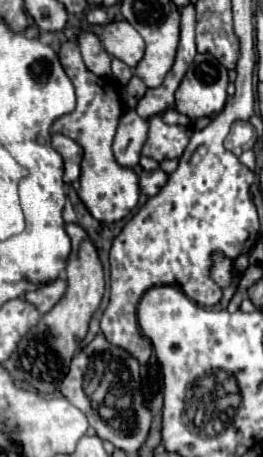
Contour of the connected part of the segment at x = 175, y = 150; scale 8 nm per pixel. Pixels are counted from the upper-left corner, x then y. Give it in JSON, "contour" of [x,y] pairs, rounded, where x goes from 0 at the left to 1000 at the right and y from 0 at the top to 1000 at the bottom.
{"contour":[[[574,254],[559,263],[567,293],[544,319],[544,341],[567,341],[597,354],[681,346],[719,315],[726,280],[711,276],[643,276],[612,254]]]}

